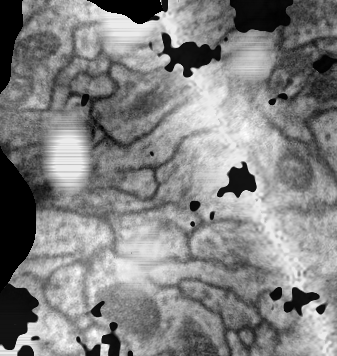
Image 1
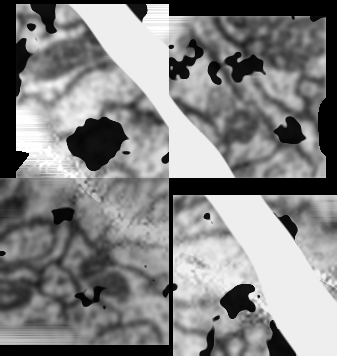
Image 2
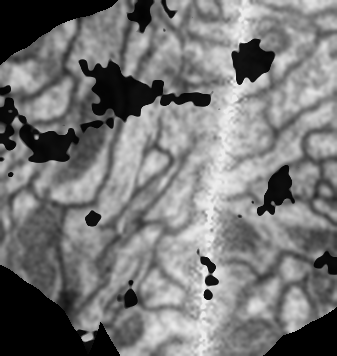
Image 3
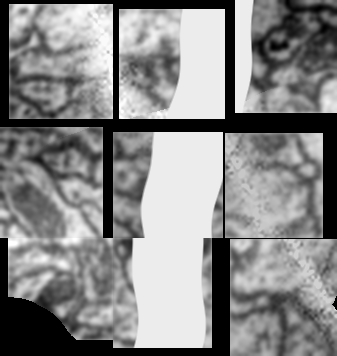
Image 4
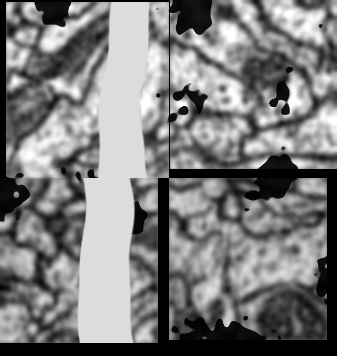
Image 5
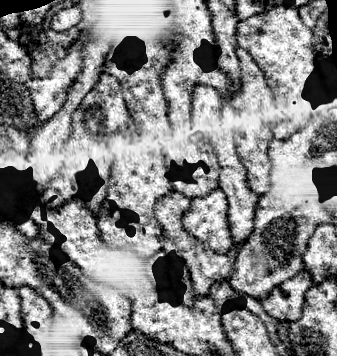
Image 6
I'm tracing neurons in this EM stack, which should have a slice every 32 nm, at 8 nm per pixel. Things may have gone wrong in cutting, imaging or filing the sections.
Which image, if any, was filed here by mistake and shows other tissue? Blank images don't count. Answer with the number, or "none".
none

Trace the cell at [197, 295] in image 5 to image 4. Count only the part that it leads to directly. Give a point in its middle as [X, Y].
[62, 234]

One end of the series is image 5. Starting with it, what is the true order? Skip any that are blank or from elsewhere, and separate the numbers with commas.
5, 2, 6, 3, 1, 4

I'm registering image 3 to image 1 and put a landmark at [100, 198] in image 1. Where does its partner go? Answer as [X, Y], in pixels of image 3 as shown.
[107, 259]

